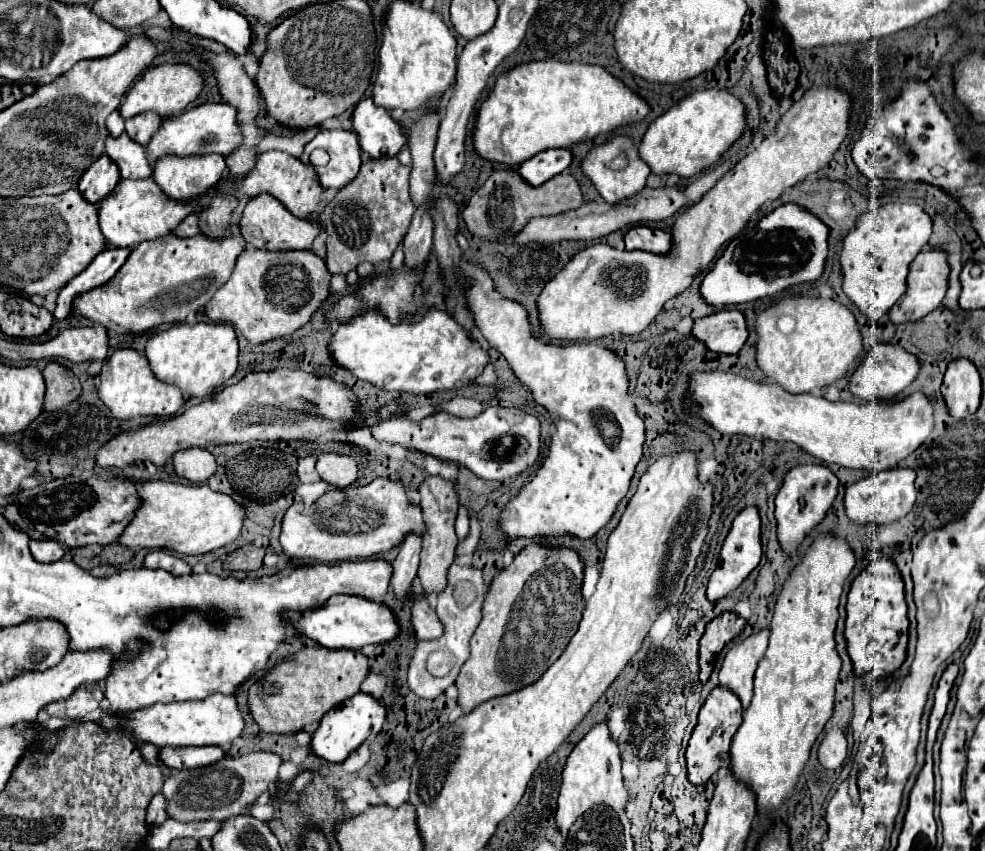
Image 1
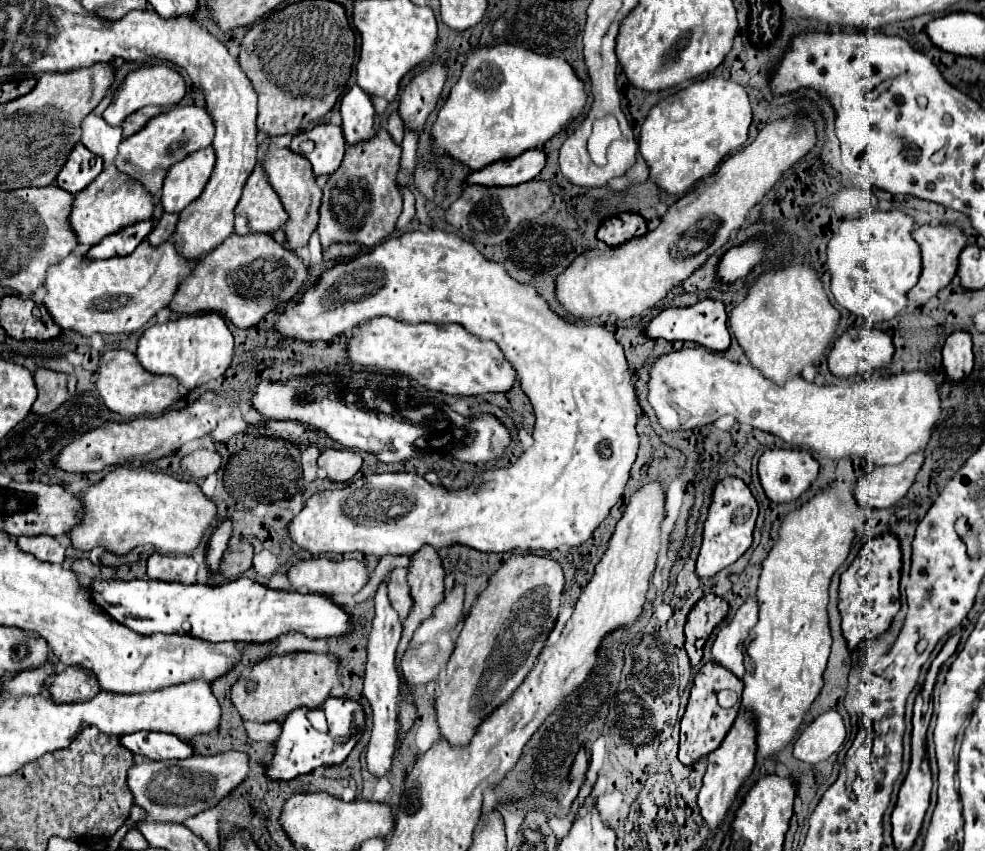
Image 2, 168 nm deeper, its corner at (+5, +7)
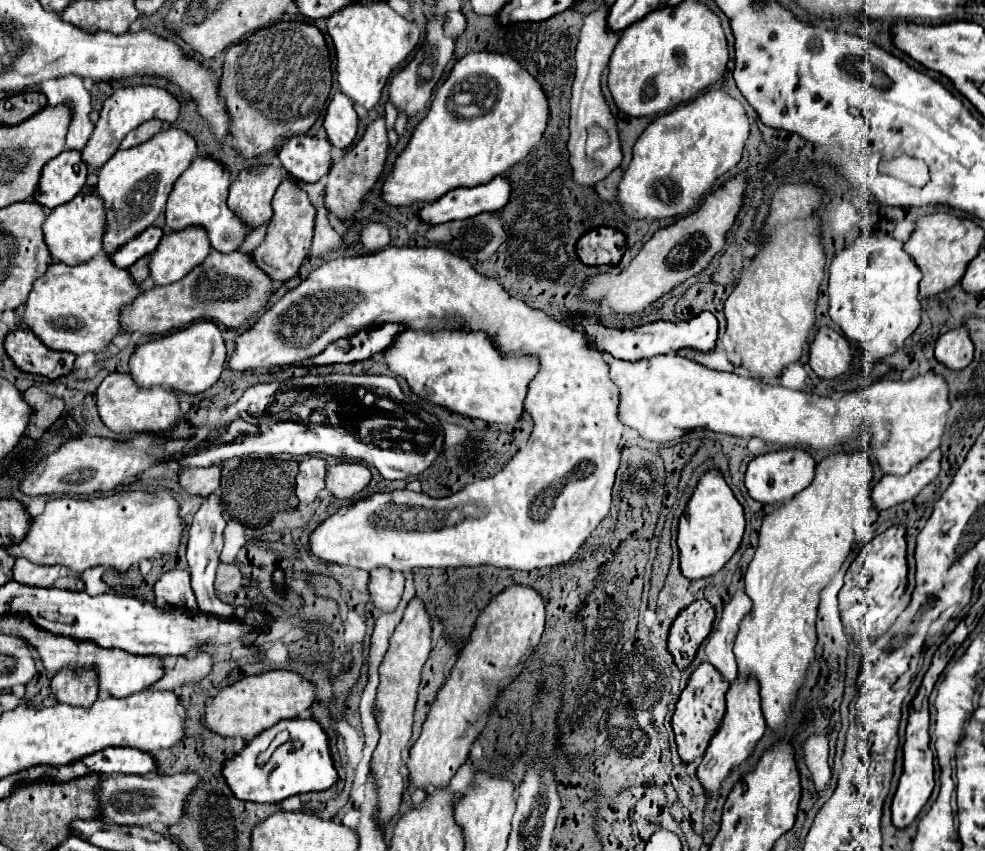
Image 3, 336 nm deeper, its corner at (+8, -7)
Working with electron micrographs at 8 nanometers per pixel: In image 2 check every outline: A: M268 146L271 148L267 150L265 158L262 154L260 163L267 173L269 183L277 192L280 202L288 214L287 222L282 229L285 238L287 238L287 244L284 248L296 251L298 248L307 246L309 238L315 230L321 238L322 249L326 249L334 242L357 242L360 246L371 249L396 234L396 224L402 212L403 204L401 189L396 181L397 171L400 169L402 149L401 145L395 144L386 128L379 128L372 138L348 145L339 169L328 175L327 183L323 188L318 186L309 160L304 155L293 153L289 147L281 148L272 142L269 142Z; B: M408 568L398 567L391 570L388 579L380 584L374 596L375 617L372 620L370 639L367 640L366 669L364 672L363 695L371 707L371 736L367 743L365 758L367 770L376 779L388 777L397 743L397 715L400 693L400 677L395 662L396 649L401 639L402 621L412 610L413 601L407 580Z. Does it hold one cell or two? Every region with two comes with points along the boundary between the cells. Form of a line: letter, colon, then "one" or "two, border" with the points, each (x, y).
A: two, border (322, 188), (318, 209), (316, 229)
B: two, border (386, 581), (387, 597), (391, 607), (401, 621)

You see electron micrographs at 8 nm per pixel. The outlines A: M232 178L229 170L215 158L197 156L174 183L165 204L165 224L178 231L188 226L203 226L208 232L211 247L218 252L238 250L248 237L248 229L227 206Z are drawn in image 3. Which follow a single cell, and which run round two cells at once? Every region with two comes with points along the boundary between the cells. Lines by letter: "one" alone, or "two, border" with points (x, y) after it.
A: one

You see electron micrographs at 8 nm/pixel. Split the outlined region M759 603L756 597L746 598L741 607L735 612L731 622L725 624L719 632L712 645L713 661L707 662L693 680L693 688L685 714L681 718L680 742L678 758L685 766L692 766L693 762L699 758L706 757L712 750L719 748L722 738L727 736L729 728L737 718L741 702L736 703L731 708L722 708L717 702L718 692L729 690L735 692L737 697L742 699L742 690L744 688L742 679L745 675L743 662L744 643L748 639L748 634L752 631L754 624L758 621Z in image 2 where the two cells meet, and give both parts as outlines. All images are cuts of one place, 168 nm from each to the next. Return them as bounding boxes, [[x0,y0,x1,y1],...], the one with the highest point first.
[[712,597,759,679],[678,661,743,766]]

